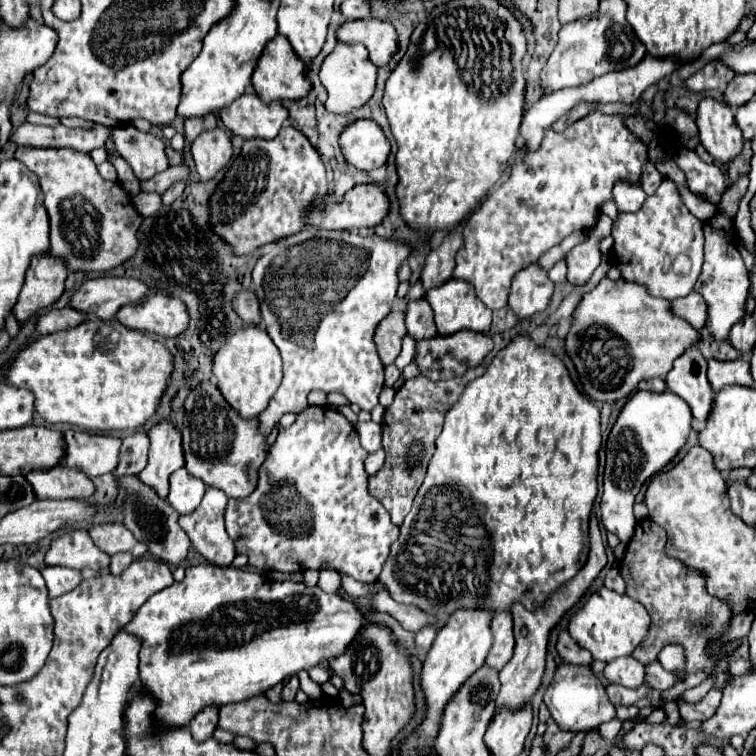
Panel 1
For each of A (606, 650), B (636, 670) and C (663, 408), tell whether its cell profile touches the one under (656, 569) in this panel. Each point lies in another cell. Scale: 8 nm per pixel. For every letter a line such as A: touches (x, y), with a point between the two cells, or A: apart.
A: touches (649, 616)
B: touches (638, 660)
C: touches (633, 533)

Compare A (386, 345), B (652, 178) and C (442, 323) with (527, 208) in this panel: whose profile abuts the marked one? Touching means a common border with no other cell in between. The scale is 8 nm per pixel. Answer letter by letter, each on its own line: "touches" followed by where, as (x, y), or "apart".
A: apart
B: touches (642, 172)
C: touches (474, 291)

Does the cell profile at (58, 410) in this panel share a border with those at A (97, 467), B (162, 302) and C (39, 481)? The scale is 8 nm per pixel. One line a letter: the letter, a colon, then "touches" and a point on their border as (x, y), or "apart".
A: touches (86, 430)
B: touches (132, 328)
C: apart

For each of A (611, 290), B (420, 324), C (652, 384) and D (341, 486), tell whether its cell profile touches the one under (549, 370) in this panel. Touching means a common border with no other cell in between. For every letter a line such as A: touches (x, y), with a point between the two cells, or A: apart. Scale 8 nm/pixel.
A: touches (585, 397)
B: apart
C: apart
D: touches (388, 552)

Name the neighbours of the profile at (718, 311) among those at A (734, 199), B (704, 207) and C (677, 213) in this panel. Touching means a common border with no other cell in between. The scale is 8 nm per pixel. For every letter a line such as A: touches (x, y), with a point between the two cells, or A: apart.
A: touches (725, 215)
B: touches (711, 217)
C: touches (703, 256)

